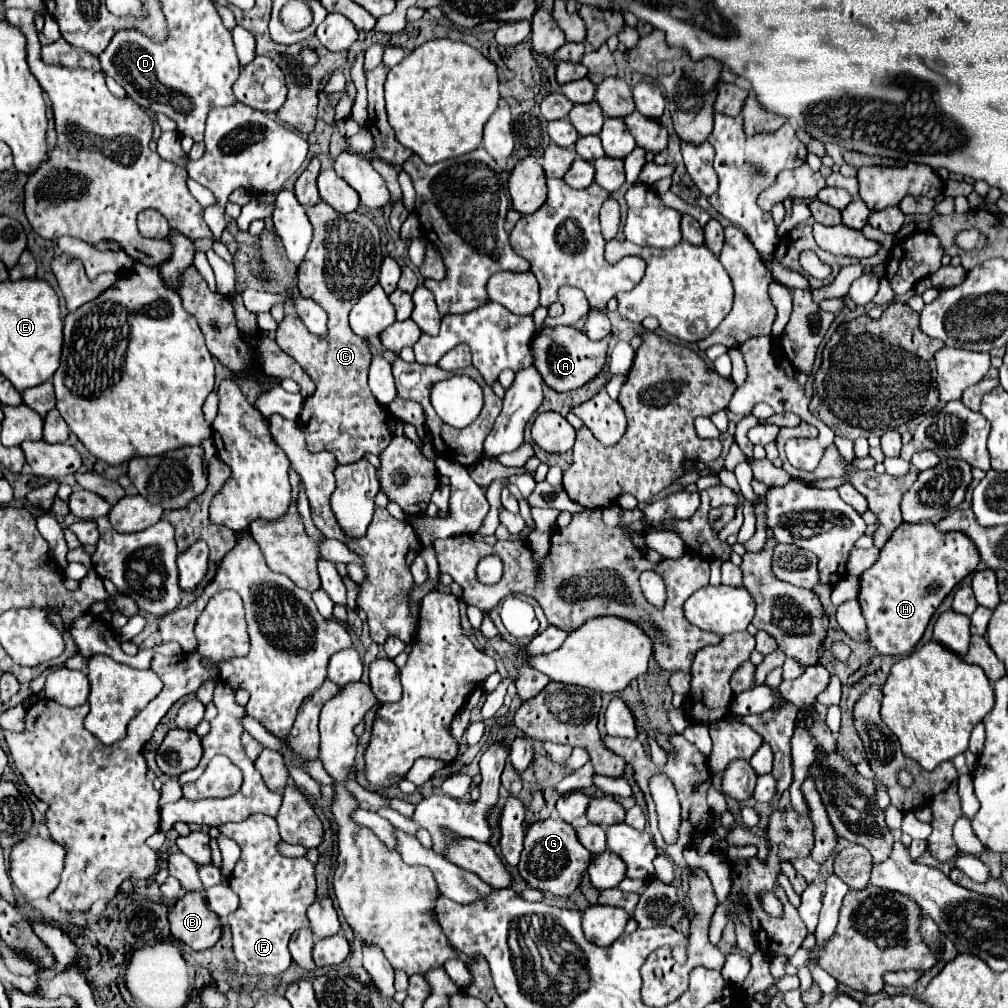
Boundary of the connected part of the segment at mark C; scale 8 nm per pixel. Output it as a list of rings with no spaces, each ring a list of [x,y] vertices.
[[[323,201],[307,207],[307,217],[315,235],[305,257],[305,267],[297,273],[299,291],[301,297],[311,297],[327,311],[329,337],[317,339],[297,315],[288,315],[279,324],[275,341],[317,385],[315,395],[305,399],[305,407],[297,419],[297,425],[305,435],[307,451],[329,451],[335,455],[337,463],[345,465],[355,463],[367,453],[381,455],[391,441],[391,431],[385,425],[389,413],[377,403],[367,385],[367,371],[373,355],[369,345],[361,337],[353,335],[347,319],[353,303],[357,303],[357,299],[379,279],[379,267],[383,261],[379,227],[365,213],[353,211],[341,215]]]

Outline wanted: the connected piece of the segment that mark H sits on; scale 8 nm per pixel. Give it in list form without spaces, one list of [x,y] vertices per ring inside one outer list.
[[[901,523],[880,550],[878,559],[861,575],[859,603],[869,627],[869,645],[881,655],[911,653],[941,601],[981,561],[975,543],[965,533],[941,533],[933,523]]]

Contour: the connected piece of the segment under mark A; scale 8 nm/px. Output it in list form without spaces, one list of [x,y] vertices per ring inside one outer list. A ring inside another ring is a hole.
[[[545,327],[533,339],[533,365],[551,389],[559,393],[573,391],[583,387],[601,373],[607,359],[607,343],[609,337],[601,341],[591,341],[587,335],[583,335],[583,331],[577,331],[573,327]]]

